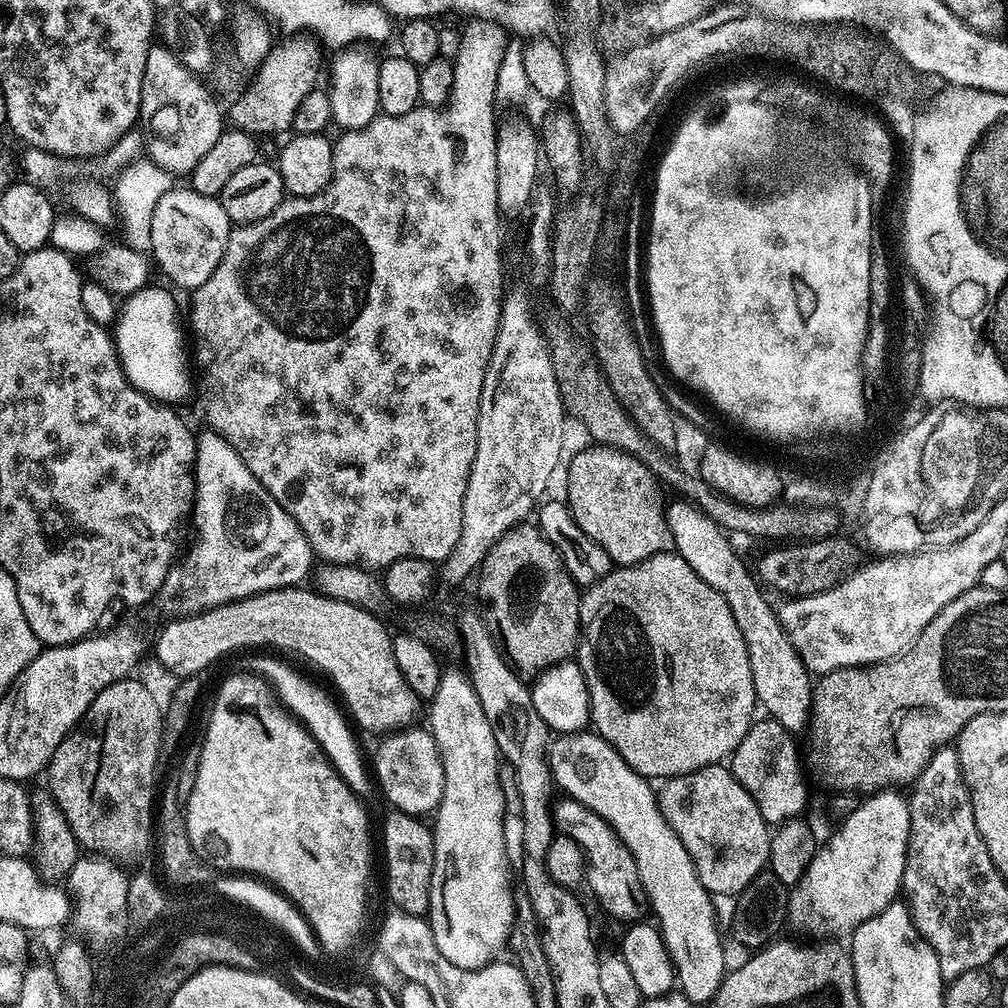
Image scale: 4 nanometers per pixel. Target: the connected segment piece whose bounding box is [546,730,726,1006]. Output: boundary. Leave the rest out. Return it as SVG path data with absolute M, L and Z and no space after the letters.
M592 730L561 735L553 744L551 741L546 759L559 791L561 788L564 791L561 793L565 797L582 802L587 808L594 810L594 814L601 816L630 850L636 863L638 878L644 887L647 903L656 911L655 919L664 936L664 945L668 947L672 966L676 970L679 991L683 992L693 1005L707 1005L713 994L719 990L720 983L726 975L724 948L720 945L720 932L716 929L716 912L712 909L713 897L702 886L691 854L686 850L686 846L682 846L678 834L674 834L674 830L660 812L657 793L648 785L651 783L638 775L599 734Z

